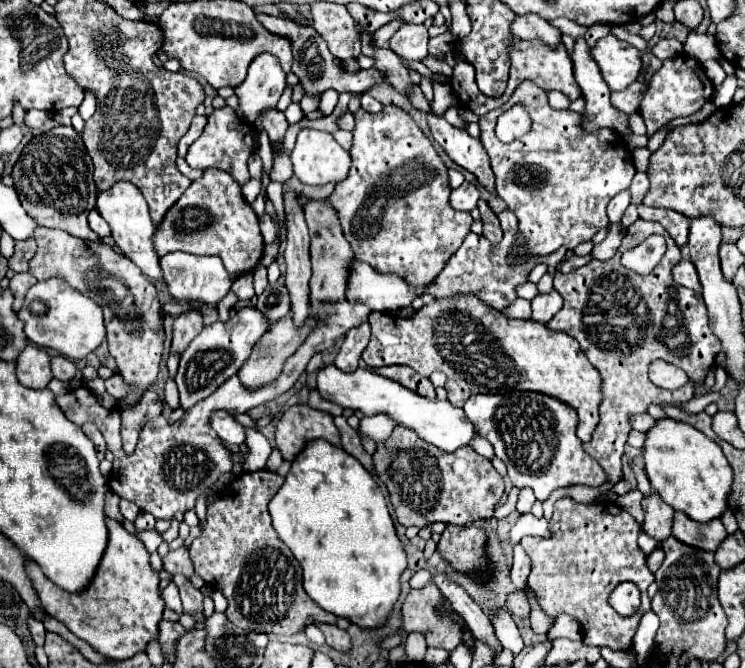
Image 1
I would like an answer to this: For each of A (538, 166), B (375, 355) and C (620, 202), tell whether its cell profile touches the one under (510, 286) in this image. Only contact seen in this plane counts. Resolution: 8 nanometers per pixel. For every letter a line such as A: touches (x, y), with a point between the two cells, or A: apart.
A: touches (526, 257)
B: touches (472, 294)
C: apart

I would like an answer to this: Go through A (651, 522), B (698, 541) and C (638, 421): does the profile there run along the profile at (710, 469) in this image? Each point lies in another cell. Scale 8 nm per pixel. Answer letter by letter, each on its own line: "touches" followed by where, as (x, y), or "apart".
A: touches (663, 500)
B: touches (695, 519)
C: touches (651, 426)

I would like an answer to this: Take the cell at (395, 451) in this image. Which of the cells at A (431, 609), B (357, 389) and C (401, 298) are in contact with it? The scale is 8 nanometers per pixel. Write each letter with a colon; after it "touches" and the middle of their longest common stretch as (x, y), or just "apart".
A: apart
B: touches (429, 442)
C: apart

